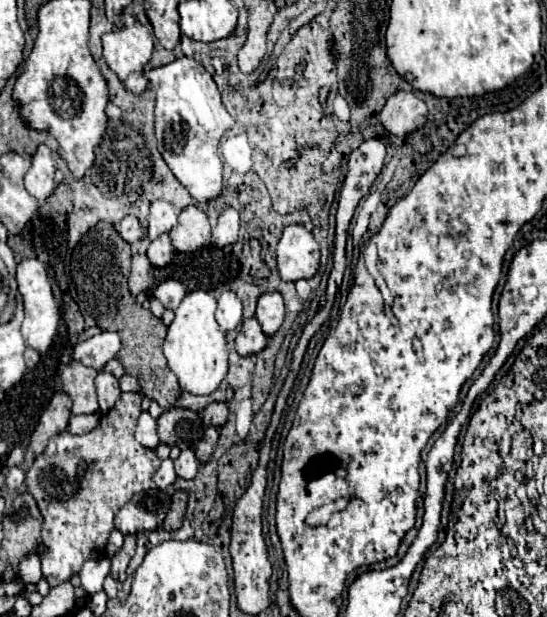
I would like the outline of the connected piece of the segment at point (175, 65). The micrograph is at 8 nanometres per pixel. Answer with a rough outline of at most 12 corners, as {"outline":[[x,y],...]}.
{"outline":[[181,57],[145,73],[157,147],[197,201],[221,193],[235,125],[213,77]]}

